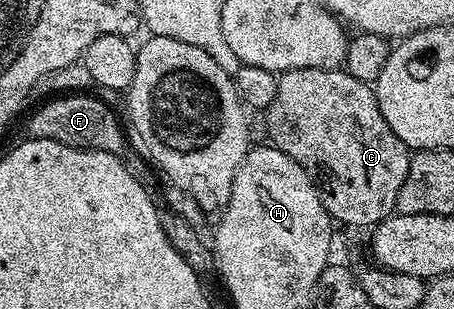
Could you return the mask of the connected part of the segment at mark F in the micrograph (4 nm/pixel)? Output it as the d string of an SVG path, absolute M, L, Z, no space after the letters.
M56 95L56 96L53 96L53 97L51 98L53 101L48 101L48 102L46 102L45 105L42 106L41 109L38 110L37 113L34 114L32 118L29 119L29 121L28 121L28 133L27 133L27 136L28 136L29 138L37 137L38 139L54 139L55 141L57 141L58 143L62 143L62 144L65 145L66 147L74 147L75 149L93 149L94 151L106 151L106 152L109 153L110 155L114 155L118 160L120 160L121 163L123 163L123 165L126 167L126 171L130 171L130 175L134 175L134 179L138 179L138 183L139 183L140 186L142 186L143 189L146 191L146 195L150 195L153 199L160 199L160 198L163 198L163 197L165 196L165 186L162 184L162 181L161 181L160 177L157 176L157 170L156 170L155 168L150 167L149 162L146 160L146 158L145 158L145 156L144 156L144 154L143 154L143 152L141 152L141 150L140 150L139 148L137 148L137 146L136 146L135 144L133 144L133 142L130 140L129 134L126 132L125 126L122 124L122 121L121 121L121 125L122 125L122 126L120 126L120 121L119 121L118 118L116 118L116 113L115 113L115 111L112 110L111 107L108 106L106 102L104 102L104 101L99 101L99 99L96 98L96 97L88 97L88 96L92 96L92 95Z

